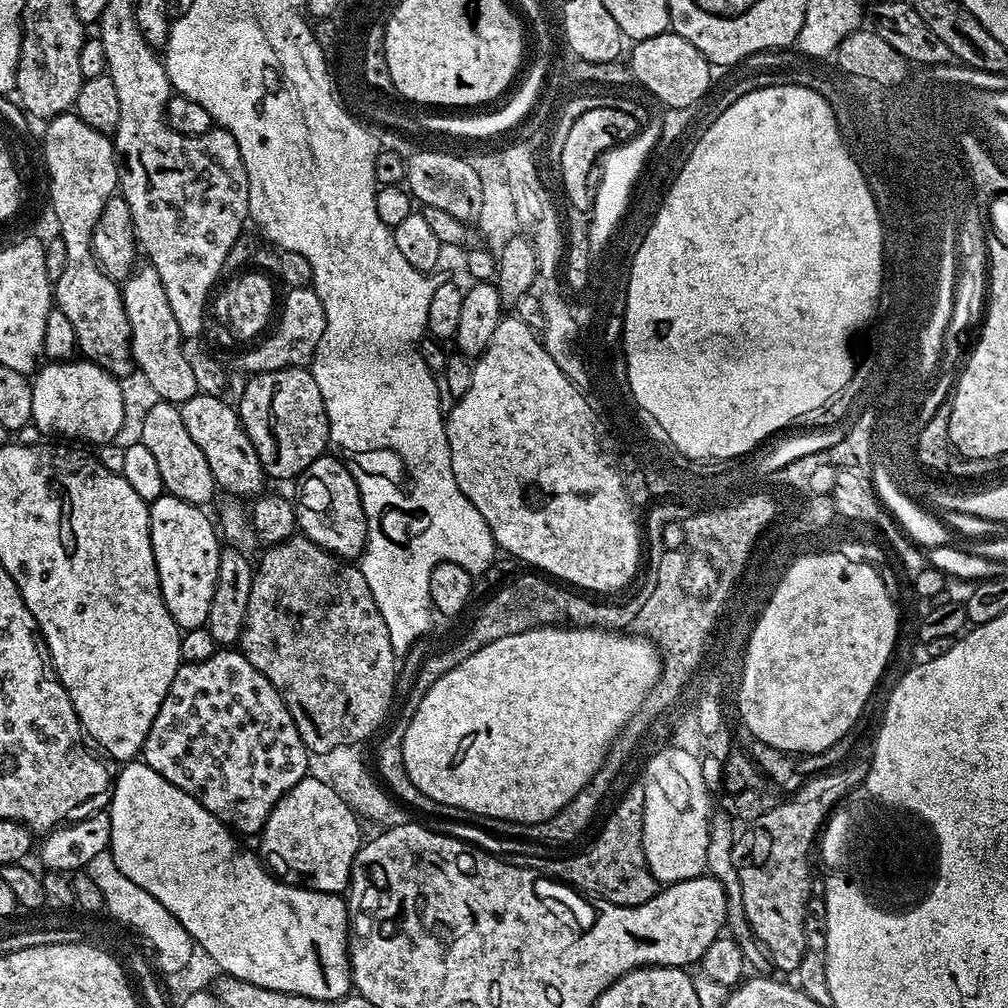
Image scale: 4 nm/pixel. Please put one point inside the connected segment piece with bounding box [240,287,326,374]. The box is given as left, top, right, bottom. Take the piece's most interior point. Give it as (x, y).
(293, 343)

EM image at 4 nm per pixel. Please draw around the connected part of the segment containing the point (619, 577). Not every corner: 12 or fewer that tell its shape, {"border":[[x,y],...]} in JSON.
{"border":[[501,319],[446,416],[497,549],[580,590],[640,568],[596,418]]}

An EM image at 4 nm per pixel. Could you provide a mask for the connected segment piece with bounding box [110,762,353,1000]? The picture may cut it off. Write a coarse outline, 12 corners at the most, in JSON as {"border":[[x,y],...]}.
{"border":[[149,764],[110,792],[110,851],[220,967],[353,987],[347,903],[279,884]]}

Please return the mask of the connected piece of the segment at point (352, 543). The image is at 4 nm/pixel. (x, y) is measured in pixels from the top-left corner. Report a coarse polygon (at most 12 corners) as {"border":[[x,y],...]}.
{"border":[[331,454],[294,495],[299,531],[352,562],[368,541],[360,487]]}

